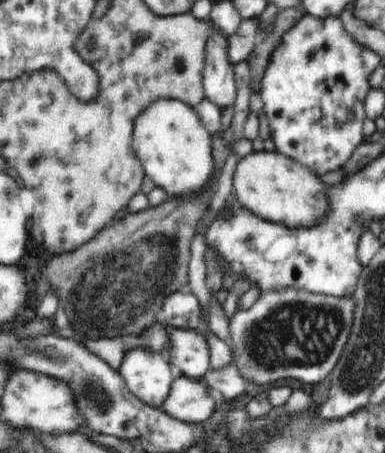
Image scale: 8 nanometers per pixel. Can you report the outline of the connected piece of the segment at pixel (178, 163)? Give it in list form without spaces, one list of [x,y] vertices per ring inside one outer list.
[[[163,97],[152,100],[134,120],[132,148],[136,157],[139,158],[139,162],[142,163],[145,174],[154,181],[157,187],[163,188],[169,197],[186,196],[186,194],[190,196],[190,194],[208,188],[208,184],[212,180],[212,174],[214,174],[212,138],[213,135],[201,123],[200,117],[192,105],[188,105],[182,100],[174,100],[173,97]]]

